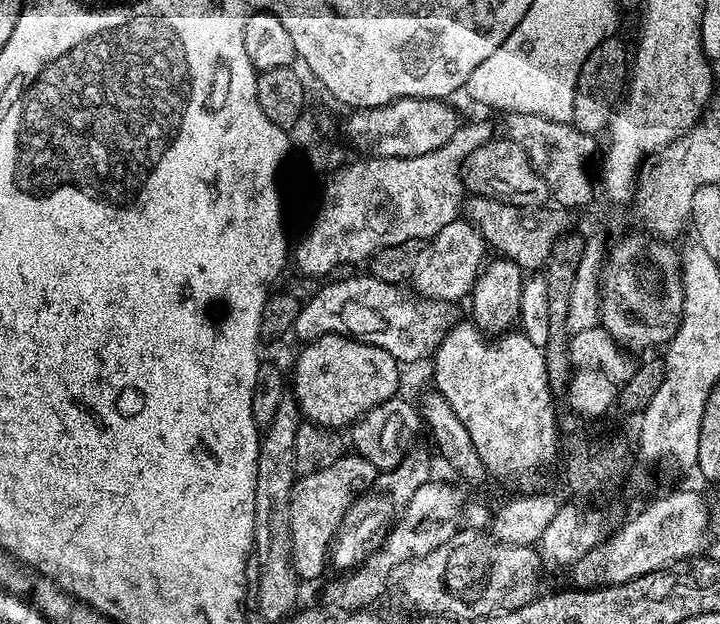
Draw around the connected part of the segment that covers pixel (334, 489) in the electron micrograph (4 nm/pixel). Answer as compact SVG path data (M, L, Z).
M345 454L338 458L338 462L297 479L290 498L290 542L292 565L301 581L316 580L323 574L324 567L329 567L331 539L343 515L356 498L373 487L377 473L378 469L366 462L366 458Z

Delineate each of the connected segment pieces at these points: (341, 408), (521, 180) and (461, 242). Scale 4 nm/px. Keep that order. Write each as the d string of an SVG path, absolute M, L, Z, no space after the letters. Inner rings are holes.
M323 336L301 348L292 376L290 372L290 392L307 423L344 430L398 393L400 364L378 346L350 336Z
M493 138L478 146L478 150L474 150L460 167L460 179L471 195L494 198L499 204L513 204L531 210L545 207L550 200L546 182L542 174L534 170L526 150L507 138Z
M457 218L454 223L438 230L438 234L430 241L430 247L432 249L426 252L426 258L416 260L414 264L411 283L416 284L415 291L438 300L456 298L452 296L467 297L485 259L486 245L483 237L467 220Z

